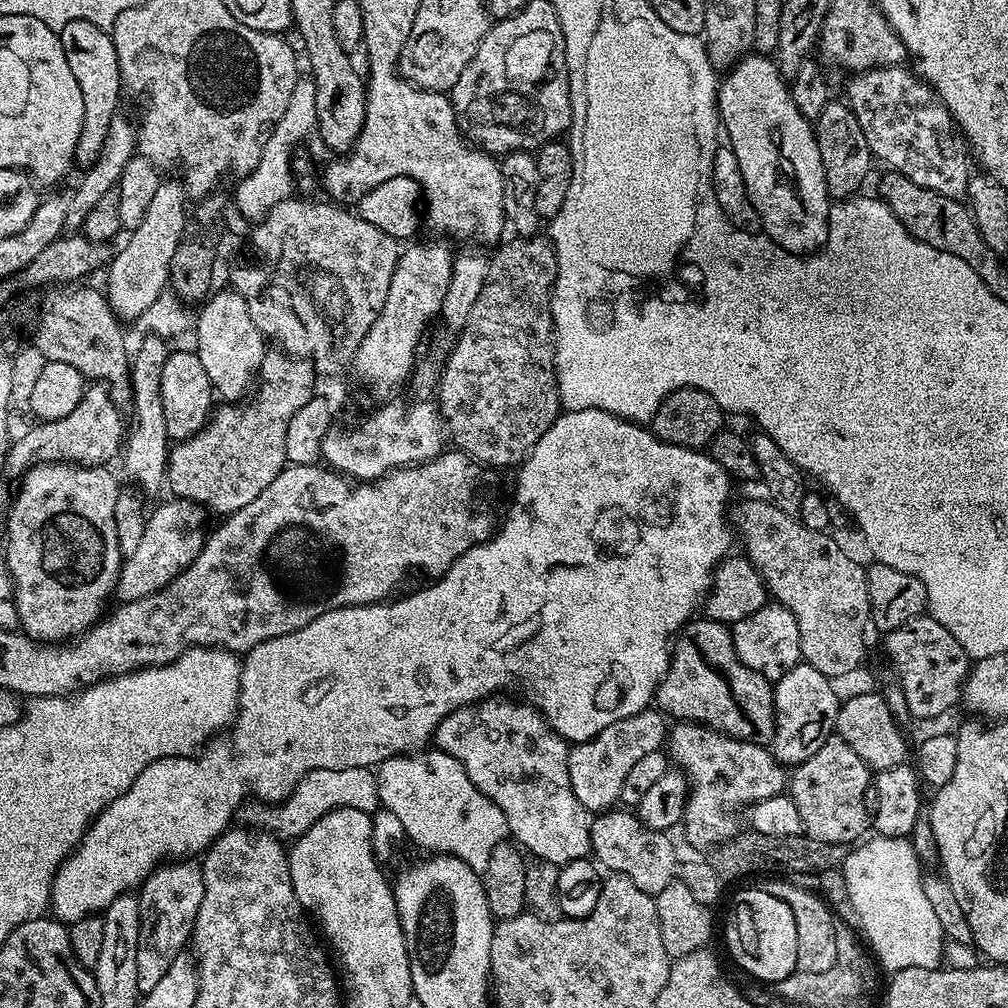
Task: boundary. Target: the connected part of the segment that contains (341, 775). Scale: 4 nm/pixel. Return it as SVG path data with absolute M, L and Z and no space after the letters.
M373 769L314 770L297 782L296 788L286 800L273 803L271 806L264 802L249 803L243 809L242 820L244 816L245 822L248 823L245 825L255 826L280 838L285 838L284 836L299 838L306 830L310 830L310 826L314 826L314 822L318 822L318 818L339 808L353 808L371 814L379 807L381 807L380 795Z

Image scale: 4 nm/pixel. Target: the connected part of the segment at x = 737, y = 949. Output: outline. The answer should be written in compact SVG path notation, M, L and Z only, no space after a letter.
M759 886L744 888L733 898L732 913L724 928L724 940L728 943L728 956L756 982L784 980L796 971L798 933L794 914L790 914L790 906L786 906L786 902L774 898L774 894L766 894Z

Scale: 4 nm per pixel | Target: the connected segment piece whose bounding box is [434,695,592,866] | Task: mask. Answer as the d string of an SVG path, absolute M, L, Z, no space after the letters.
M499 695L489 696L487 700L451 712L436 727L435 747L462 762L470 782L502 809L511 839L529 857L557 866L585 859L592 850L592 820L571 789L570 771L567 770L568 741L549 726L548 719L538 708L519 699L500 699Z

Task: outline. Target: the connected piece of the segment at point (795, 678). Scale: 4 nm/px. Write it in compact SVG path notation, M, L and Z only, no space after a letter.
M803 662L796 664L794 670L786 673L781 680L775 681L772 697L776 711L776 729L770 751L781 764L801 764L833 735L842 700L841 697L836 697L832 684L829 677Z

